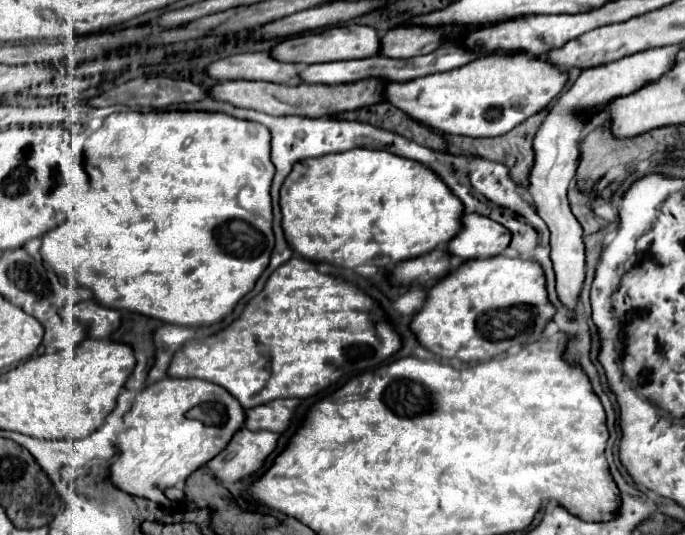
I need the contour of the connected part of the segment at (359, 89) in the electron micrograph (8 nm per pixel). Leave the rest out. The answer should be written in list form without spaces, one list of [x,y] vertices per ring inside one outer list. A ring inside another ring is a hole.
[[[230,80],[230,82],[220,82],[214,88],[210,88],[210,96],[214,100],[230,102],[234,106],[242,108],[252,108],[260,110],[272,116],[288,116],[288,114],[298,114],[298,116],[310,116],[310,118],[320,118],[320,116],[330,116],[336,112],[344,110],[356,110],[362,106],[370,106],[376,102],[382,102],[382,80],[360,80],[352,84],[340,84],[340,86],[320,86],[320,84],[298,84],[298,86],[286,86],[286,84],[272,84],[272,82],[246,82],[246,80]]]

